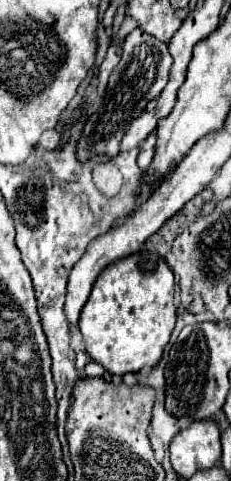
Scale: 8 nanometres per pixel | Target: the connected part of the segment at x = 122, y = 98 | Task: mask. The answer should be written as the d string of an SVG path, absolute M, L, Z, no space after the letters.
M138 28L126 36L122 58L110 74L106 96L96 108L96 112L88 118L84 132L80 136L78 142L80 160L90 160L92 156L102 156L102 154L116 156L120 152L120 140L126 134L132 120L138 118L144 112L146 104L154 100L166 86L170 66L172 66L172 56L168 52L168 44L160 42L158 38L152 38L150 34Z

